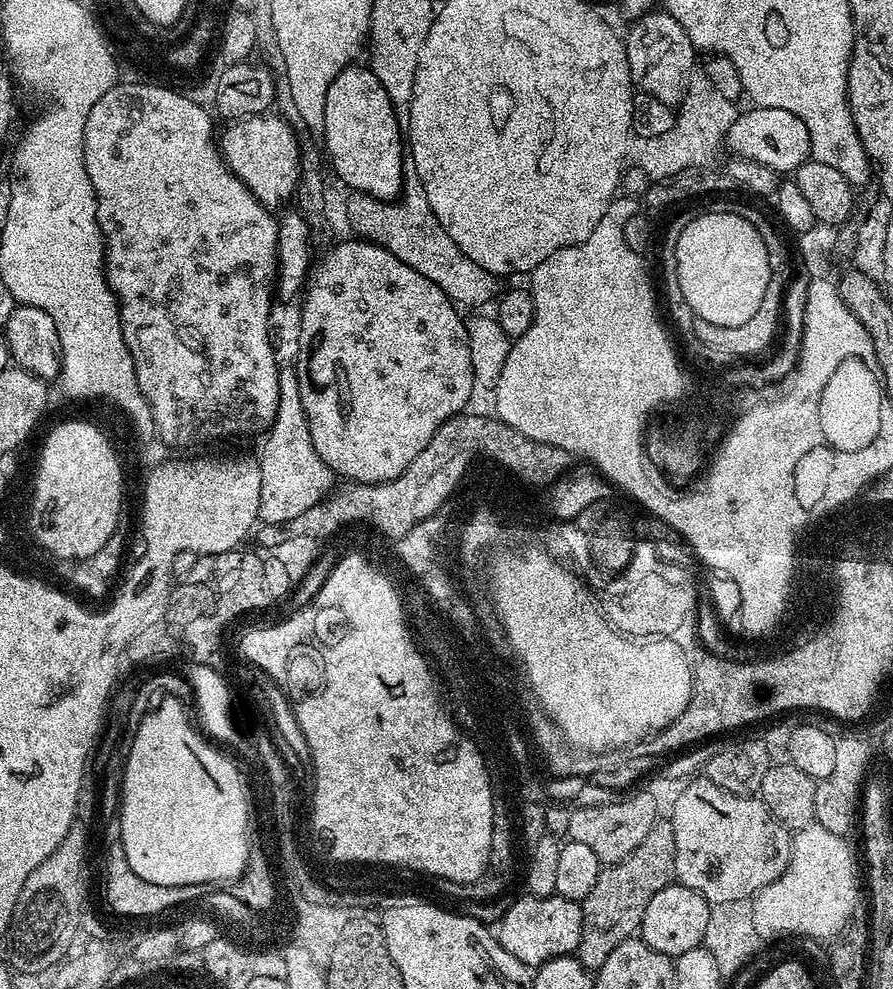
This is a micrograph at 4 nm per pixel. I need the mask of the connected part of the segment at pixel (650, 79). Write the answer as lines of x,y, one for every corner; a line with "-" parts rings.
663,10
647,12
631,27
623,42
633,85
662,102
679,105
690,86
692,72
698,68
698,50
690,42
690,34
686,34
680,23

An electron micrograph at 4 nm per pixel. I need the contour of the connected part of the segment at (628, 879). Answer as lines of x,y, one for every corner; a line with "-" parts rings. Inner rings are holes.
668,818
657,819
656,825
642,838
642,843
622,862
601,867
598,882
590,889
590,894
580,904
582,910
582,938
574,953
580,965
595,970
610,958
610,950
622,941
635,937
640,930
642,914
650,906
650,898
658,894
670,883
676,874
674,866
674,834
672,821

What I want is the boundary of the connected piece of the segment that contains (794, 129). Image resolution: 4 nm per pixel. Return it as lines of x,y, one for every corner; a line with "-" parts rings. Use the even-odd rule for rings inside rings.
759,106
749,109
749,112
741,111
728,130
726,148
728,146
732,151
731,155
741,160
762,162
762,166
772,168
778,174
795,173
796,168
806,163
812,155
810,130
806,130
807,123
802,122
798,114
790,114
790,110

